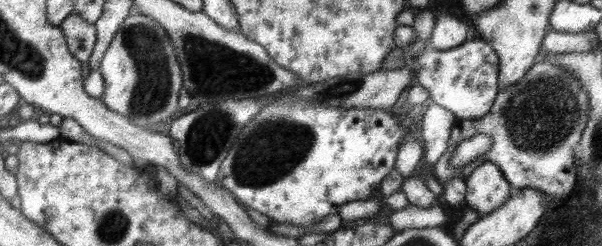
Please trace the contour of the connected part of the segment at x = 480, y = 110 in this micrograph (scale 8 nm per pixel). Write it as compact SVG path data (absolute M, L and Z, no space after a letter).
M478 38L446 50L428 46L413 63L414 80L427 89L435 104L451 110L457 119L477 120L490 112L498 94L498 64L496 51Z

